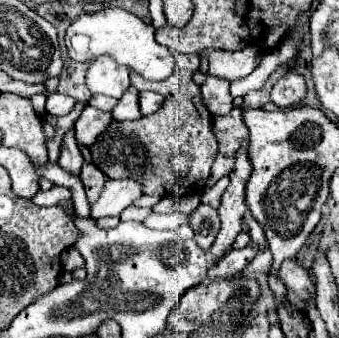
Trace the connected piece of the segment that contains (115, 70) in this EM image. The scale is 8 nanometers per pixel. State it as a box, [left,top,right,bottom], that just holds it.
[87,57,129,97]

